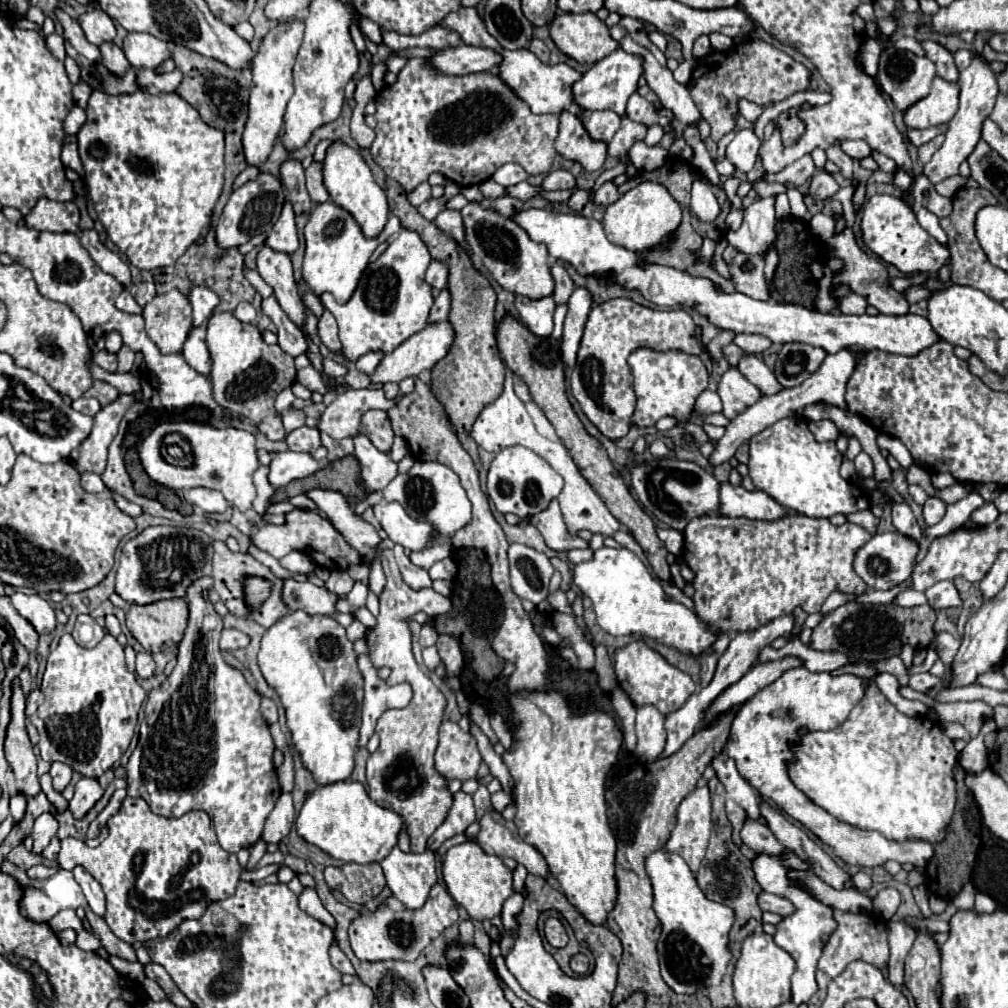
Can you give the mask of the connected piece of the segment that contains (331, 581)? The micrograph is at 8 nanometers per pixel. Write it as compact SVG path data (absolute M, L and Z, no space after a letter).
M345 570L331 571L328 580L325 582L325 587L330 587L330 591L334 591L341 598L347 596L353 585L354 581Z

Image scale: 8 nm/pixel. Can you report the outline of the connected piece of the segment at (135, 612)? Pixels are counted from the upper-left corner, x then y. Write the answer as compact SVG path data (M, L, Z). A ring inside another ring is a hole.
M180 597L160 599L148 605L130 605L126 611L126 627L150 653L174 649L178 639L182 639L186 619L188 605Z

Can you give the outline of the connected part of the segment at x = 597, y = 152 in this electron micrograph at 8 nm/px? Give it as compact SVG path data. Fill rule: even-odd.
M570 111L560 115L560 135L556 139L556 151L570 161L578 161L586 171L598 171L606 159L606 143L588 135L582 121Z

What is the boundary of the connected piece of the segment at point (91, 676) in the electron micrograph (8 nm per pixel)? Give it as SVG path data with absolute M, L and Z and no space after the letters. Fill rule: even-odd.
M106 633L104 639L96 647L84 649L72 639L72 635L62 635L58 647L52 649L48 655L48 663L46 663L40 689L44 693L44 703L30 717L30 721L36 725L40 733L38 747L40 747L42 759L50 763L52 761L66 763L74 771L82 773L84 777L98 779L128 749L130 739L134 735L138 711L142 707L142 701L146 699L146 691L136 681L136 677L126 669L122 645L116 641L116 637Z

